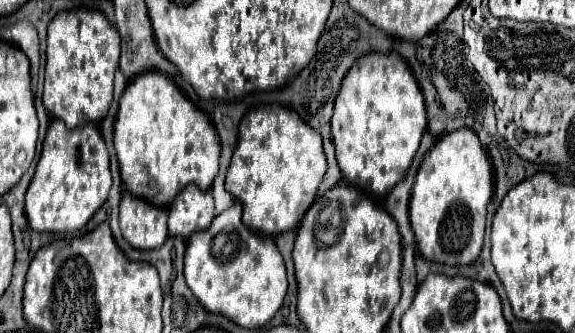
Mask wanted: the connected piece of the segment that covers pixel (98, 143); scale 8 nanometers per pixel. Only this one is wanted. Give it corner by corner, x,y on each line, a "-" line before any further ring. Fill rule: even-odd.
54,119
48,127
44,149
26,191
26,217
36,233
76,231
104,205
110,191
110,161
104,139
94,123
68,131

